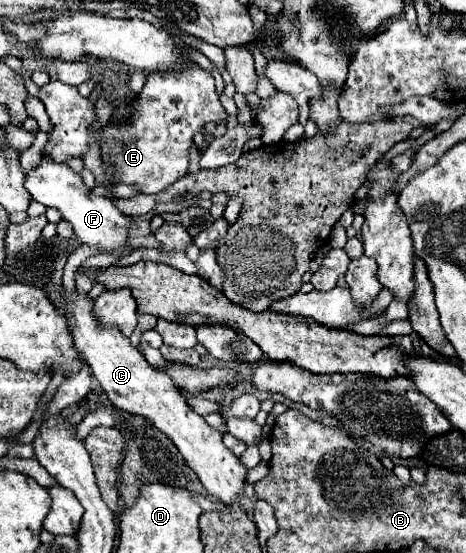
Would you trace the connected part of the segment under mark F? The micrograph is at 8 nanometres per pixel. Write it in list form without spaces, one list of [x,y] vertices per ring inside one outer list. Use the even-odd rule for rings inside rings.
[[[43,155],[37,169],[31,169],[25,175],[25,189],[31,193],[35,201],[43,203],[45,207],[59,209],[61,217],[73,225],[73,231],[79,243],[95,247],[99,249],[99,253],[117,253],[115,267],[127,267],[127,265],[121,265],[119,261],[131,255],[133,251],[133,247],[129,245],[129,239],[131,239],[129,231],[131,231],[133,219],[129,215],[123,215],[111,199],[93,195],[93,191],[83,183],[81,175],[75,173],[67,163],[55,163],[51,157]]]

